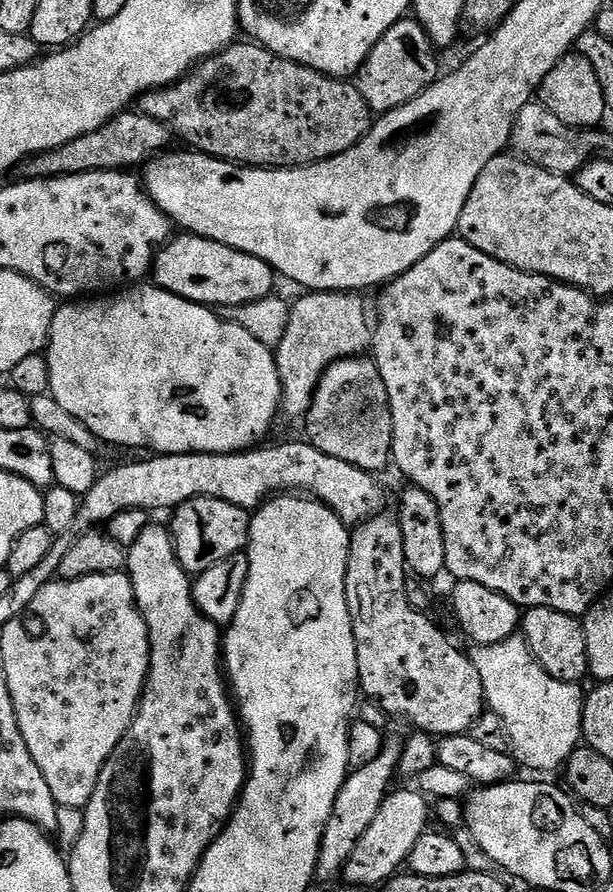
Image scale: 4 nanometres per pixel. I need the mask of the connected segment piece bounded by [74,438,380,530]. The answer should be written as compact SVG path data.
M307 439L292 440L289 444L272 444L269 448L257 446L242 452L187 452L186 454L149 455L149 460L132 460L129 464L120 464L109 472L101 471L88 492L83 493L76 511L75 527L88 530L100 526L114 514L129 512L135 508L149 514L155 513L155 508L175 510L180 504L199 496L214 498L222 502L230 502L245 510L255 510L269 498L277 494L307 494L320 503L325 504L343 524L355 526L361 520L367 520L377 511L380 504L380 484L373 473L362 470L358 466L350 466L350 462L342 462L342 458L330 458L330 454L322 454Z

